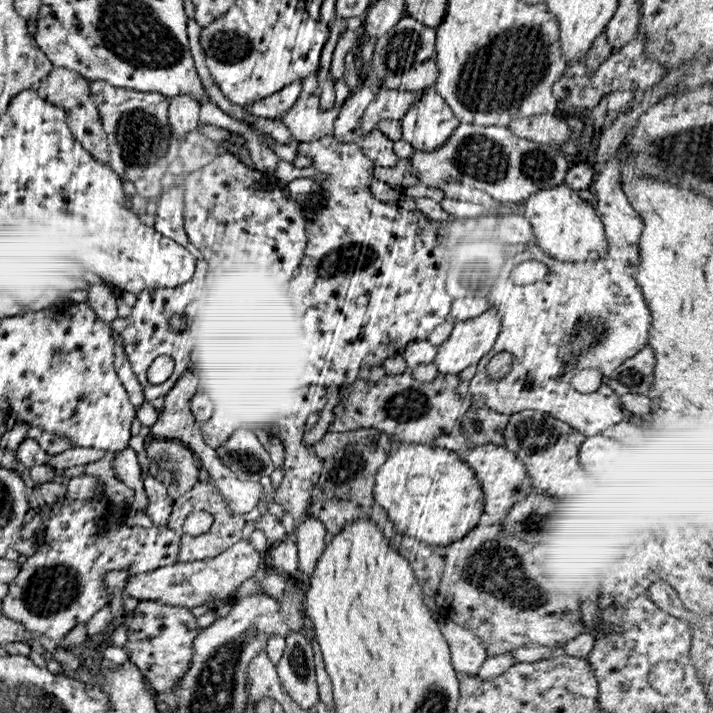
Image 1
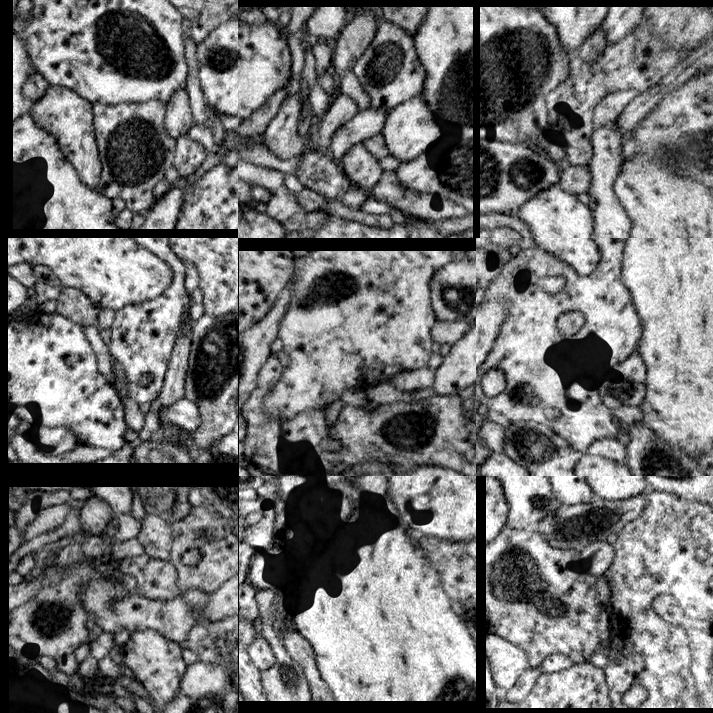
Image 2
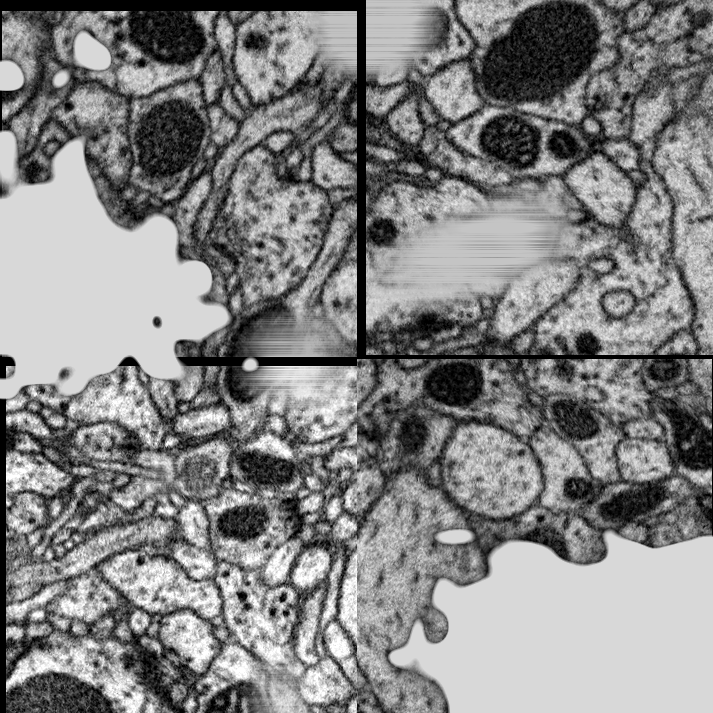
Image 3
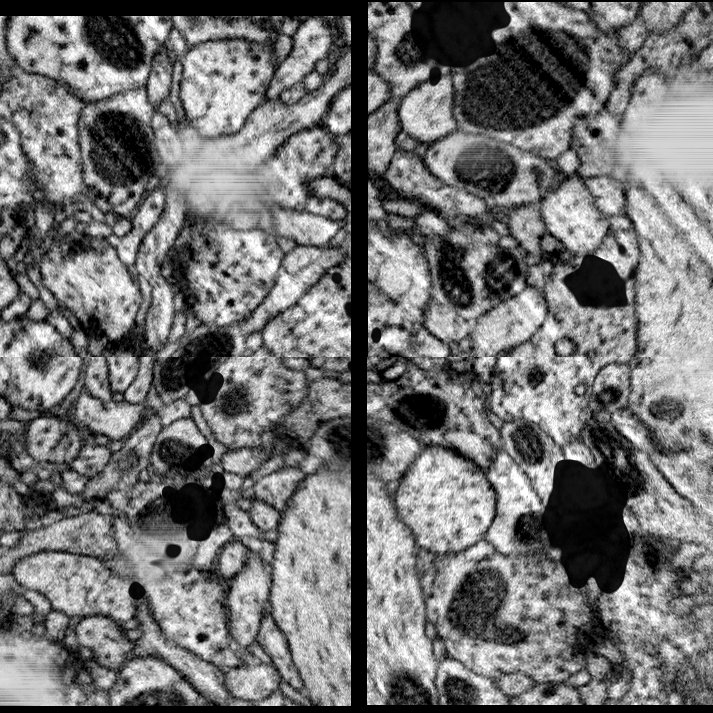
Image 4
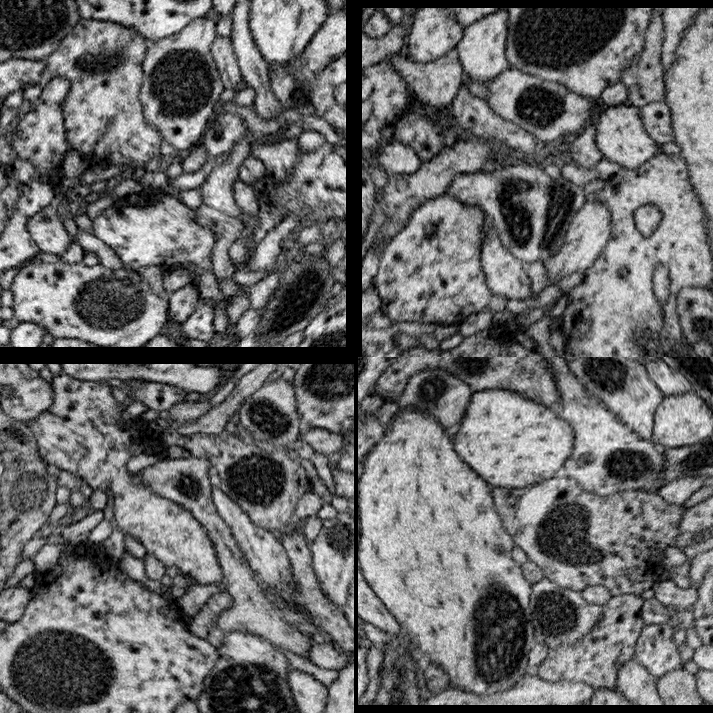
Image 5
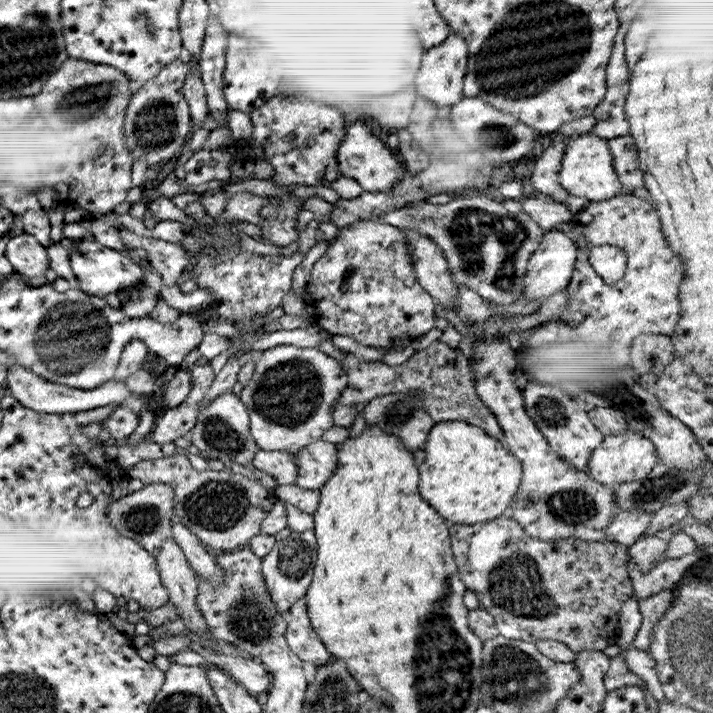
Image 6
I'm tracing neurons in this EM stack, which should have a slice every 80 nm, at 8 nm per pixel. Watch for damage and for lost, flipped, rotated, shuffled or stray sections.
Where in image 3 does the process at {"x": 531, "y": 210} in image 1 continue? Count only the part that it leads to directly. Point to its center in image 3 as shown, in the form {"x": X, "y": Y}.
{"x": 599, "y": 184}

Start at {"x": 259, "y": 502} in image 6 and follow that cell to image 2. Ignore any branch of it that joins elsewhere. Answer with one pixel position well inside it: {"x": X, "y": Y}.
{"x": 222, "y": 555}

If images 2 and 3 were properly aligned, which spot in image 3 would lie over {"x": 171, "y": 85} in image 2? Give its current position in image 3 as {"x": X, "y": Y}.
{"x": 203, "y": 69}

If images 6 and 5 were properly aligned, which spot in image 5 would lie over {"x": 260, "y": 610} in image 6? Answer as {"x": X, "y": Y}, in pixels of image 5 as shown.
{"x": 319, "y": 588}

